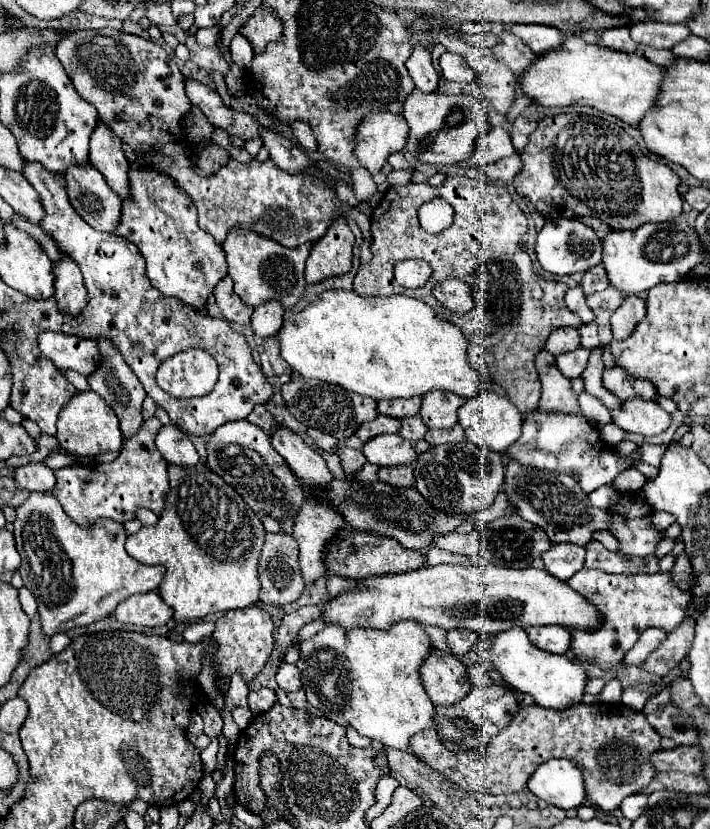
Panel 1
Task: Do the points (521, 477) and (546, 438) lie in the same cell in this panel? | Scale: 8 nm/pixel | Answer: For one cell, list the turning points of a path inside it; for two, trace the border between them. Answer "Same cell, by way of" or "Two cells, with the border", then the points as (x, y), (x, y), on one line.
Two cells, with the border (504, 464), (510, 460), (515, 460), (528, 468), (535, 468), (536, 470), (555, 475), (569, 476)

